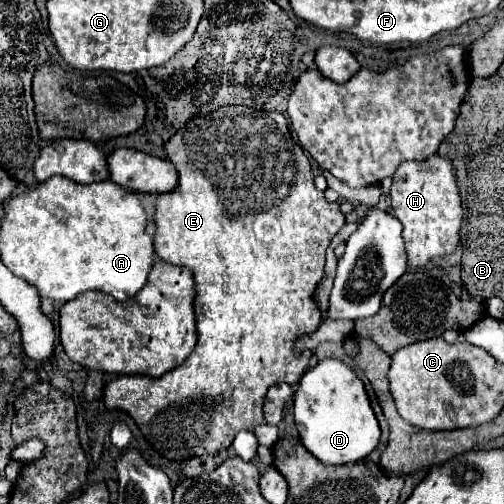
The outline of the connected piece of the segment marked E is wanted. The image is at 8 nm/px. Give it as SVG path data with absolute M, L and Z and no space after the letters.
M222 106L216 108L214 112L210 112L210 116L200 116L190 120L188 124L184 124L174 136L170 136L170 140L164 144L164 152L168 156L168 160L174 164L176 172L178 172L178 186L168 192L168 194L160 194L156 198L156 236L154 236L154 248L156 254L170 262L170 264L178 264L178 266L186 266L192 270L194 280L196 280L196 330L198 330L198 344L192 350L192 354L184 360L184 364L176 366L174 370L166 372L162 378L148 378L148 376L118 376L114 378L110 384L106 384L104 388L104 400L108 408L120 408L126 410L134 422L138 424L138 428L142 430L142 434L146 436L146 440L154 446L154 450L158 450L162 456L170 458L170 460L186 460L192 456L202 456L202 454L218 454L222 450L226 450L234 436L240 430L250 430L254 432L256 426L266 424L264 420L264 400L266 400L266 392L270 386L280 384L280 382L288 382L290 386L294 386L300 376L306 372L308 368L308 360L314 354L312 350L296 350L296 340L302 338L304 334L314 332L320 322L322 322L322 314L316 308L312 296L316 290L316 284L320 282L320 278L324 276L324 252L330 246L330 240L334 238L334 234L346 224L344 214L340 212L338 204L332 204L324 198L324 192L318 192L314 188L314 176L312 176L312 168L310 168L310 160L304 154L304 150L292 140L292 134L288 130L288 122L280 112L266 112L266 110L254 110L250 106Z

